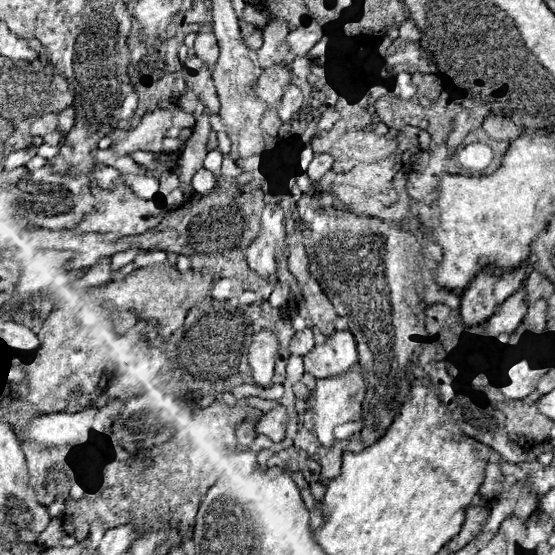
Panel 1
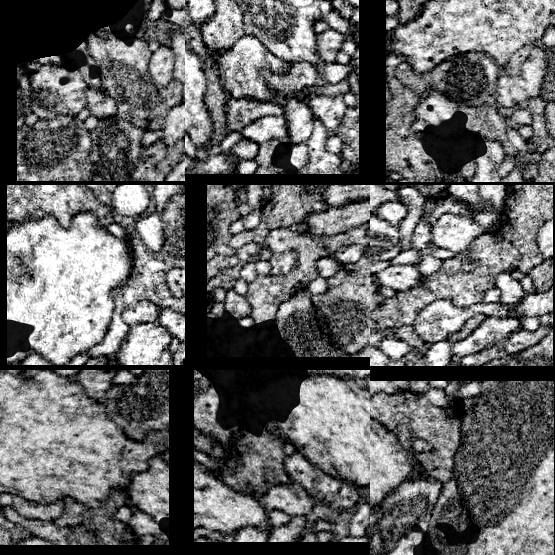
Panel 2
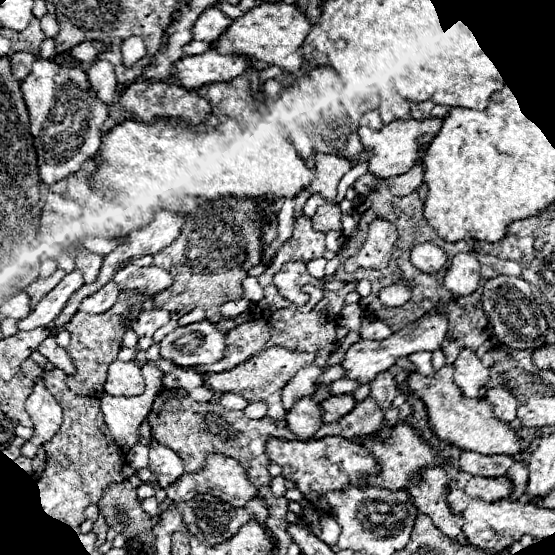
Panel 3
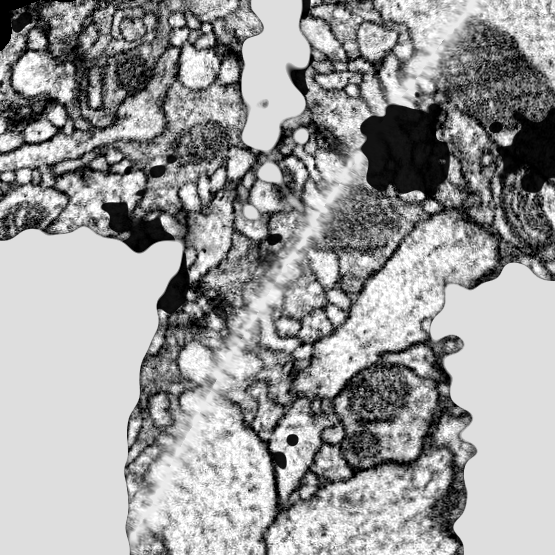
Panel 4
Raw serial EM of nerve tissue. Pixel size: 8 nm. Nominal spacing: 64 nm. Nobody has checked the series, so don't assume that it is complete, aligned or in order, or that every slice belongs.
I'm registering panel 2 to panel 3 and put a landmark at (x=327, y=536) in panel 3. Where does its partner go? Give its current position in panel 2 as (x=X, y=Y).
(x=326, y=15)

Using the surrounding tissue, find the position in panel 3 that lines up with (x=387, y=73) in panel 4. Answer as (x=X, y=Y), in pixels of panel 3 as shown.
(x=28, y=327)

